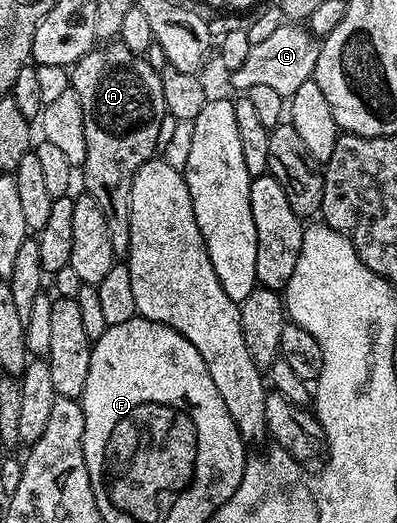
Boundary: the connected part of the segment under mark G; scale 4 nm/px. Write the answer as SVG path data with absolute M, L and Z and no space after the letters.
M282 24L261 44L252 46L249 56L245 56L245 64L230 71L229 78L239 92L265 84L285 100L290 99L291 94L301 88L301 84L312 81L320 45L320 39L306 25Z

